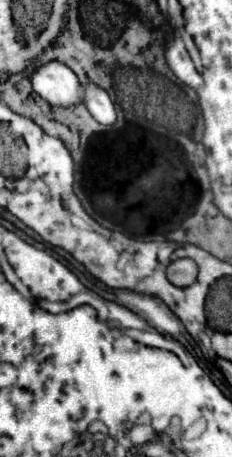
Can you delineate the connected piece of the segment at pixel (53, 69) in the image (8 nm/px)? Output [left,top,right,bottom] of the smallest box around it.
[28,60,82,106]

